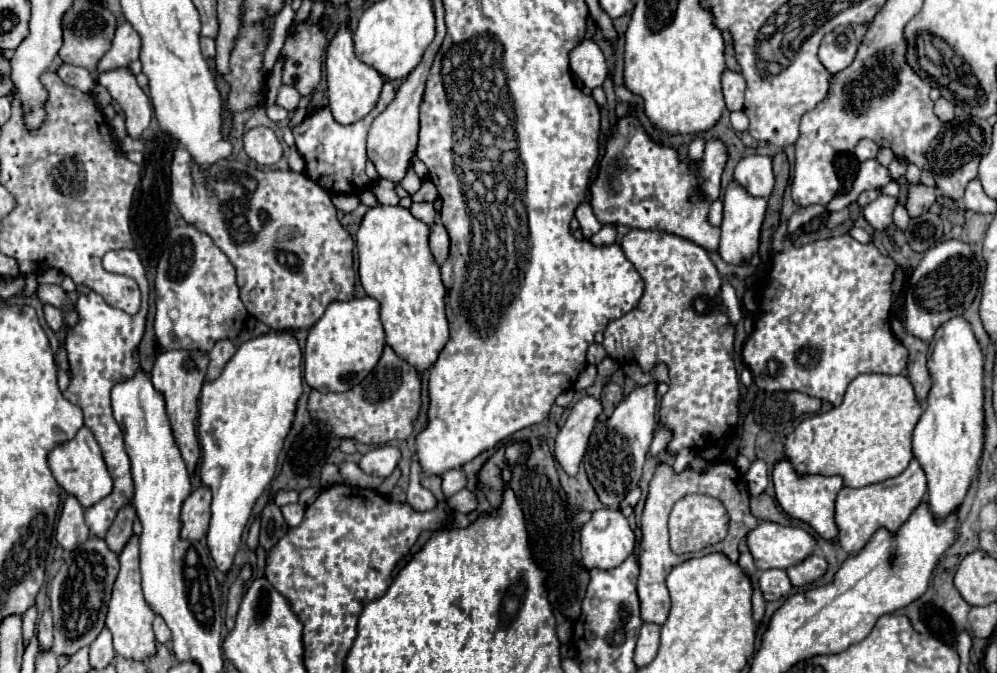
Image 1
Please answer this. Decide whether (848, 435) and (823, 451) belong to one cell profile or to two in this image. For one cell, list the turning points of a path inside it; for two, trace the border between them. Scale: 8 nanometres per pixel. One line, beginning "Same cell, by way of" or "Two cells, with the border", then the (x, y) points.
Same cell, by way of (838, 444)

